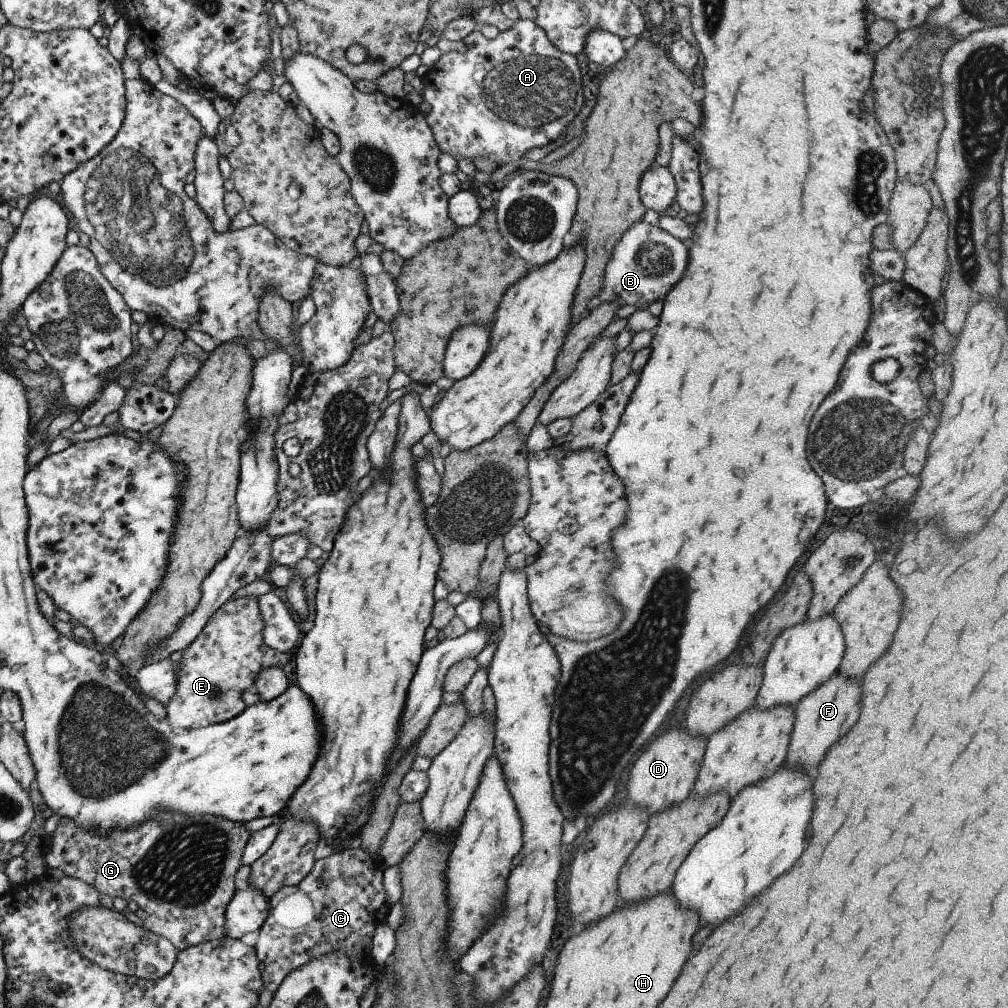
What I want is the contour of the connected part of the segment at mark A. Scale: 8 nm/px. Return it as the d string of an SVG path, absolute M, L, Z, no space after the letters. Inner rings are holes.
M519 19L515 21L514 26L511 26L507 31L501 31L493 40L487 40L487 38L484 38L480 34L479 30L474 30L461 41L465 44L465 52L451 50L447 54L440 54L437 62L429 67L428 71L422 77L427 87L423 89L421 96L423 102L428 106L428 114L423 116L428 123L434 142L437 144L440 153L445 152L456 161L459 159L458 156L469 159L472 159L474 156L482 156L488 161L497 163L498 166L503 166L510 161L520 159L531 148L545 146L553 142L566 126L570 124L572 119L577 116L581 107L583 107L584 98L580 74L581 69L583 69L583 61L581 58L575 58L572 55L560 52L555 45L549 43L545 32L541 28L538 28L531 20Z

